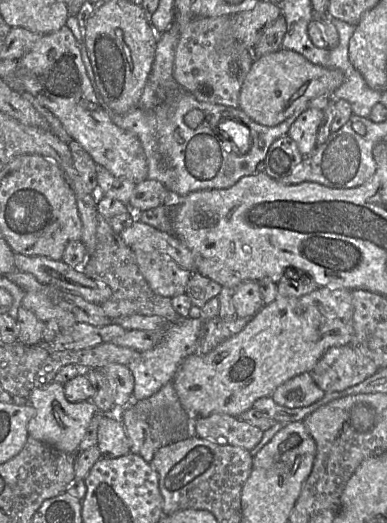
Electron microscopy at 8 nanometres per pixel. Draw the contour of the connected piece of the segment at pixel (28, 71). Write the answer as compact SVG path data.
M66 25L56 32L43 35L29 52L17 60L17 78L23 91L33 95L59 119L66 132L91 156L96 165L101 165L115 177L126 178L136 185L147 179L148 163L141 142L135 134L115 125L100 106L82 61L77 40Z

